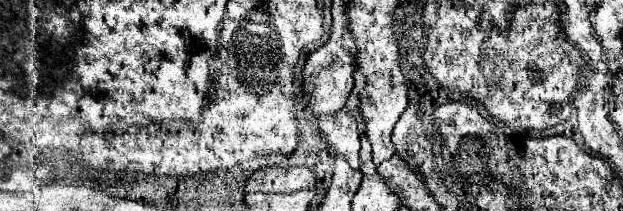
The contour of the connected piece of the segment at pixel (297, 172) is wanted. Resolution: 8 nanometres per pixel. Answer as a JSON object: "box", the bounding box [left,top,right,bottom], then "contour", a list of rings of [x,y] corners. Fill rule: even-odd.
{"box":[249,166,315,192],"contour":[[[267,166],[249,178],[249,192],[295,192],[315,186],[315,172],[305,166]]]}

